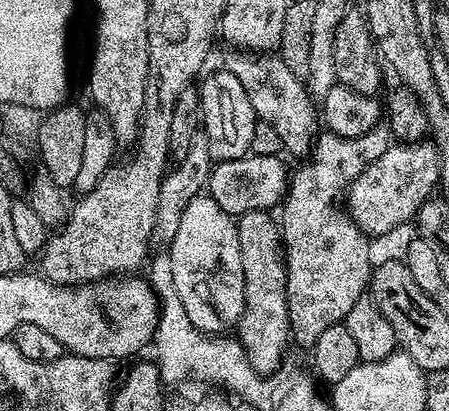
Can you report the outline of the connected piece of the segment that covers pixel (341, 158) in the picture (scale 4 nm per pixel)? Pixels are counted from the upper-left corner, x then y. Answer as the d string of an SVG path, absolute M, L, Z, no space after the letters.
M379 123L364 135L341 137L329 131L322 131L315 136L314 146L308 156L301 162L298 170L293 170L286 186L286 196L280 202L280 240L284 246L284 264L286 267L286 302L288 319L293 344L303 345L306 351L313 350L316 339L320 339L328 327L341 325L346 320L348 311L367 292L370 284L370 245L367 234L351 219L345 208L340 207L346 196L350 182L354 181L360 171L364 171L392 144L390 126Z

